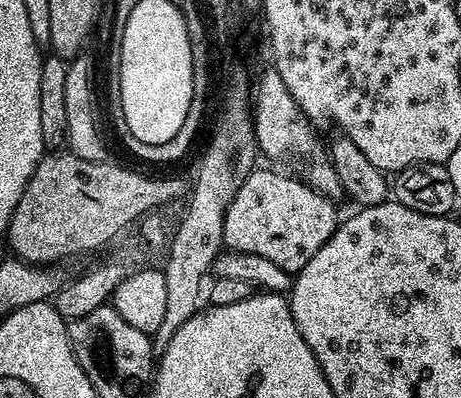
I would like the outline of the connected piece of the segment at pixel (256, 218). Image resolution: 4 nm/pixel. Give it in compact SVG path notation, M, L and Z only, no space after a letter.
M251 170L227 207L223 246L228 251L257 253L257 257L266 257L273 265L297 273L339 228L341 214L335 208L336 200L326 199L298 177L259 170Z

